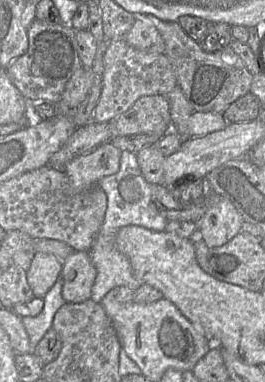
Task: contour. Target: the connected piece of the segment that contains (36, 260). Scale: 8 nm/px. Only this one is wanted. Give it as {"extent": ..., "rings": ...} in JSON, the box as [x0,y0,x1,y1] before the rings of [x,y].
{"extent":[27,252,63,298],"rings":[[[36,252],[27,270],[27,282],[35,298],[43,298],[61,275],[63,262],[48,253]]]}

